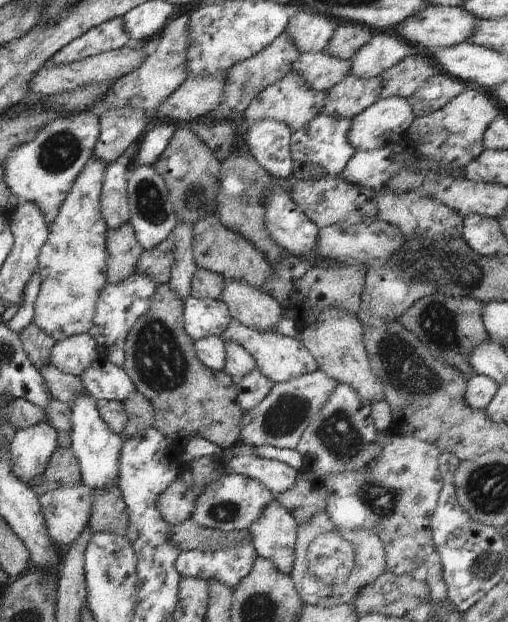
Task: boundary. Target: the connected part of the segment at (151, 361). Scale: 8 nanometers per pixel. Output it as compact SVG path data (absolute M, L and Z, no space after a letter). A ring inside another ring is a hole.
M164 283L157 288L148 312L138 318L129 330L124 345L125 361L121 367L137 390L151 402L155 410L153 426L168 440L176 440L184 446L193 438L206 439L222 449L231 448L240 442L244 416L237 401L236 381L224 371L218 372L204 366L196 356L194 343L183 327L183 302L169 283Z

